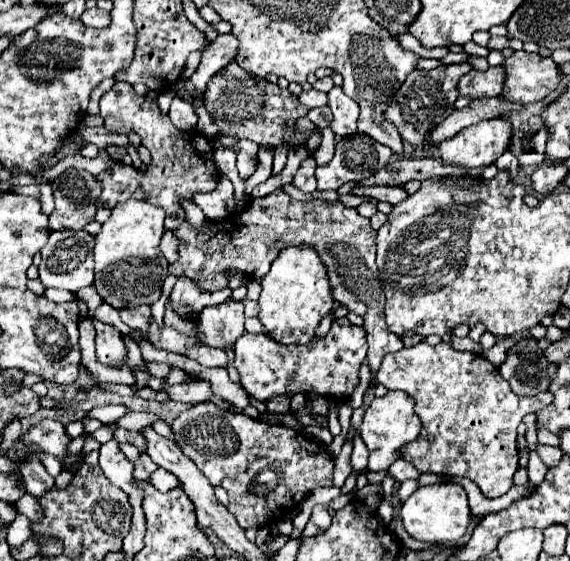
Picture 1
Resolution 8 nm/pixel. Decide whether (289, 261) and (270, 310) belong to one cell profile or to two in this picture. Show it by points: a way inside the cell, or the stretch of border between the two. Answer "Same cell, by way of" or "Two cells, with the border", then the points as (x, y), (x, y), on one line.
Same cell, by way of (277, 286)

